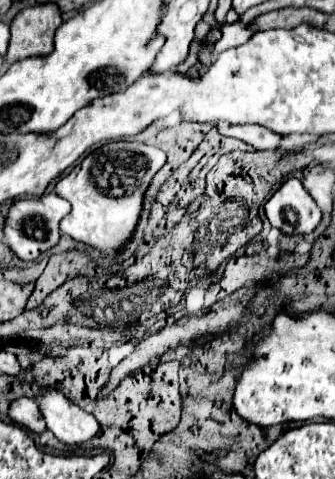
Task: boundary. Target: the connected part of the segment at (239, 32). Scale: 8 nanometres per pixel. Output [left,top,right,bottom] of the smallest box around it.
[212,23,252,55]

